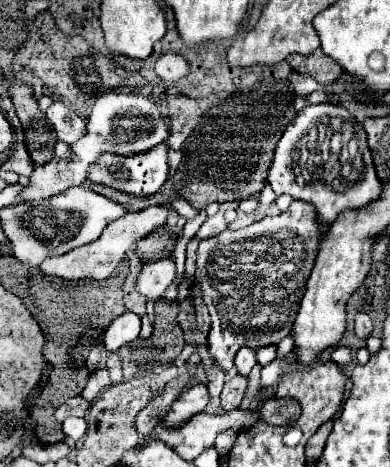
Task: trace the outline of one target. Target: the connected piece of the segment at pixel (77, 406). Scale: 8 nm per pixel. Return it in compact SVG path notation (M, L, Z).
M77 395L77 397L67 399L67 401L59 407L59 409L55 411L55 417L57 417L59 423L63 423L67 417L85 417L87 409L89 409L89 401L85 401L81 395Z

